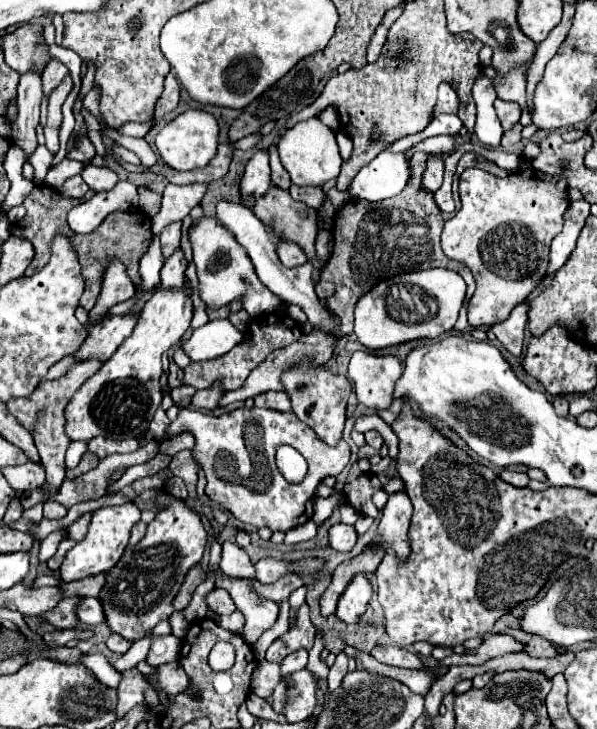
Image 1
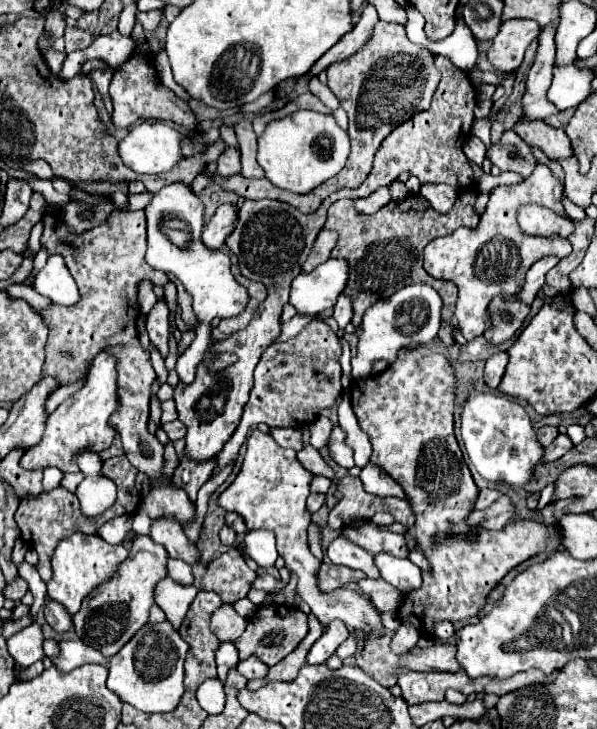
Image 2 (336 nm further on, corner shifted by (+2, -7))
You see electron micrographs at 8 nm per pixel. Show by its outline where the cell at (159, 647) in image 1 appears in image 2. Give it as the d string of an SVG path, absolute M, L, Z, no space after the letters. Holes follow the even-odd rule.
M169 622L147 624L127 646L111 658L107 686L127 704L141 712L169 712L173 696L173 708L183 694L183 660L187 654L187 642L171 628Z

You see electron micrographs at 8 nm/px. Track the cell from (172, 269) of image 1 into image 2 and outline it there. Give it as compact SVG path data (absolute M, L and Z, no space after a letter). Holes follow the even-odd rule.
M159 298L157 304L151 308L151 312L147 314L147 334L151 338L151 344L163 354L167 356L169 348L167 348L167 330L169 330L169 310L167 310L167 302L165 298Z

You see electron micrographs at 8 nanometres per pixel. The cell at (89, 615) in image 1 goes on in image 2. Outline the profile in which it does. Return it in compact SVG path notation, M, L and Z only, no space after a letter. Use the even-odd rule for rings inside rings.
M51 600L45 608L45 618L49 622L49 626L55 630L55 632L67 632L73 628L73 616L67 612L65 606L61 606L59 602Z

